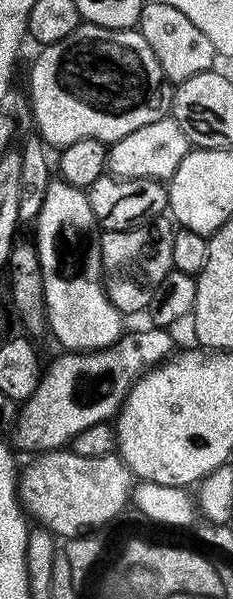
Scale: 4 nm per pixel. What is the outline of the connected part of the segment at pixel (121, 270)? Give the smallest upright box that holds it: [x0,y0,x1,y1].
[98,218,175,313]

